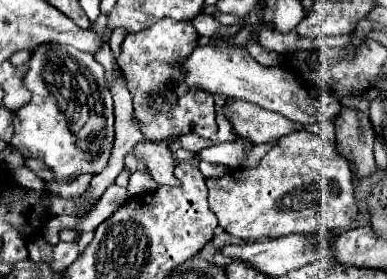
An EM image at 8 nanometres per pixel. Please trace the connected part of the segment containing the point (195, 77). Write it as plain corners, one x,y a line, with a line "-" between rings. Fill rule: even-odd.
220,42
216,46
198,46
184,62
184,68
186,68
186,80
180,84
180,88
176,88
176,94
188,92
190,86
200,86
210,94
222,92
224,96
252,102
264,110
278,112
304,126
334,120
342,110
336,98
332,96
314,98
312,94
308,94
304,86
296,82
292,72
282,70
278,66
262,66
244,48
238,48
236,44
230,42

